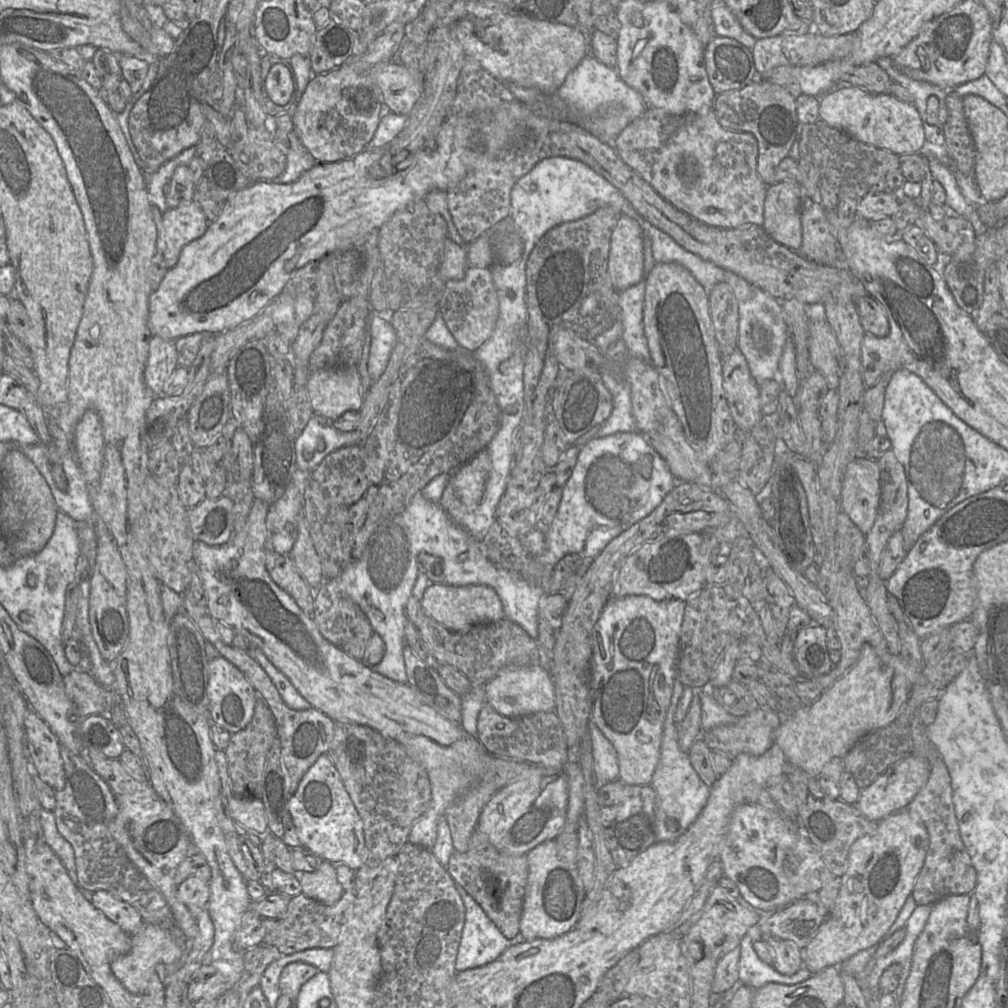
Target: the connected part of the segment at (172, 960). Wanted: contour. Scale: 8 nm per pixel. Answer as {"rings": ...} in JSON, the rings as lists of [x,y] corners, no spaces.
{"rings":[[[147,923],[131,935],[131,941],[129,952],[116,957],[110,967],[115,977],[132,994],[142,993],[155,973],[160,974],[164,981],[166,967],[179,965],[183,961],[184,953],[189,948],[189,940],[186,940],[181,933]]]}

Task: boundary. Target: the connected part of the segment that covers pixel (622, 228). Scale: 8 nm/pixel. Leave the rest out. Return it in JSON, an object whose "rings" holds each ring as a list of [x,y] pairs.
{"rings":[[[622,216],[611,235],[607,267],[616,291],[623,291],[645,278],[643,241],[639,222],[629,216]]]}

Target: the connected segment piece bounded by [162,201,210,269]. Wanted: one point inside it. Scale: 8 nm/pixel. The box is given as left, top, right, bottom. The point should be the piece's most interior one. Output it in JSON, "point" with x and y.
{"point":[184,224]}

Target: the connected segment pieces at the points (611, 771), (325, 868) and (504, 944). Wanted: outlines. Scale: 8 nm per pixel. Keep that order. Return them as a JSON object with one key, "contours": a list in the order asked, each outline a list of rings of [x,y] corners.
{"contours":[[[[589,722],[588,732],[592,741],[595,789],[598,791],[609,782],[619,779],[617,752],[599,728]]],[[[323,861],[314,872],[296,874],[302,894],[321,903],[332,905],[341,898],[344,889],[337,880],[335,865]]],[[[458,884],[465,907],[465,921],[455,961],[456,971],[481,967],[495,961],[510,946],[525,942],[522,934],[507,939],[479,904]]]]}

